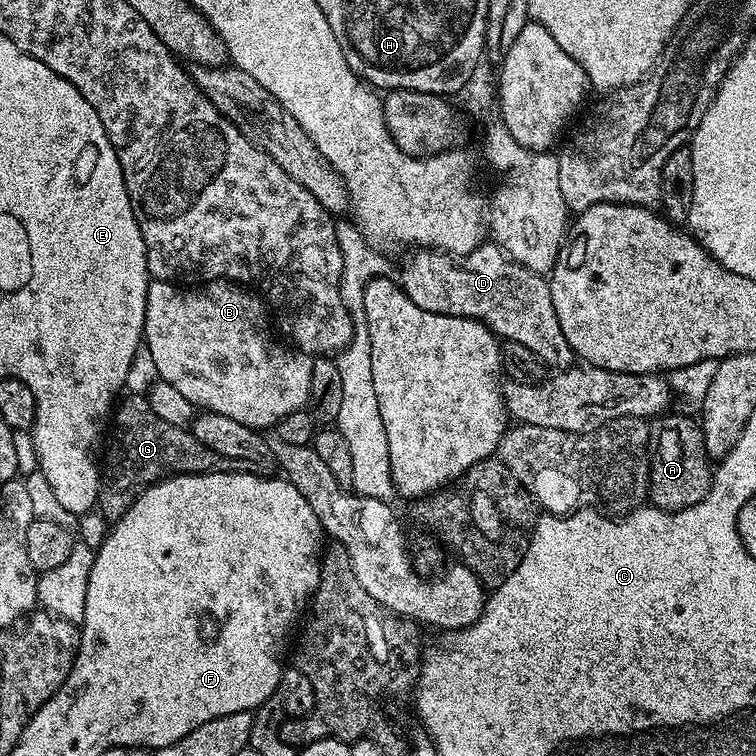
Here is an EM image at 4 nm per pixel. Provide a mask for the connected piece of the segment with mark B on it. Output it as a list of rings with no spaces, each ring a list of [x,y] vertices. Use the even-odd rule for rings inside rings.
[[[152,280],[149,283],[148,293],[146,294],[143,343],[154,358],[154,366],[158,366],[159,379],[164,380],[170,386],[175,386],[197,409],[226,414],[226,418],[234,418],[234,422],[242,422],[242,426],[250,426],[257,430],[271,429],[282,418],[286,418],[286,414],[301,411],[308,404],[308,395],[310,394],[310,370],[312,369],[313,357],[300,351],[295,346],[289,346],[283,339],[280,339],[281,341],[275,340],[272,337],[271,327],[273,328],[273,325],[270,323],[270,312],[265,301],[255,291],[233,281],[210,280],[201,283],[199,286],[181,286],[179,283],[170,280]]]

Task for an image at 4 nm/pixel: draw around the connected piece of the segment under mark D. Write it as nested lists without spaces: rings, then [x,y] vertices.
[[[491,242],[477,243],[476,248],[465,256],[453,256],[451,252],[439,250],[413,252],[416,253],[400,268],[398,283],[414,306],[422,306],[422,310],[430,310],[430,314],[446,314],[482,322],[497,337],[526,346],[526,350],[539,358],[545,369],[567,370],[573,367],[574,353],[566,342],[566,334],[562,334],[562,326],[554,310],[551,283],[541,273],[511,260],[500,247]]]

